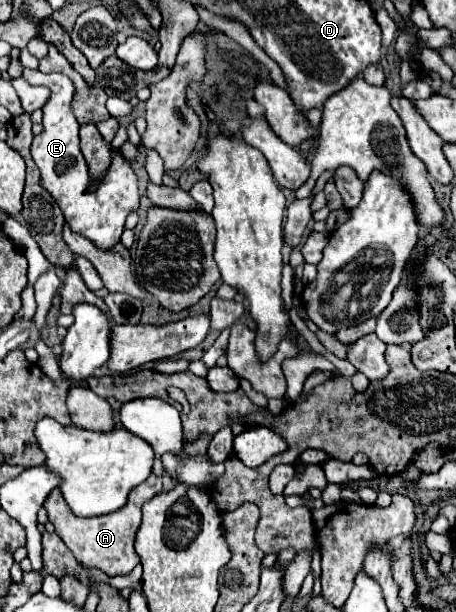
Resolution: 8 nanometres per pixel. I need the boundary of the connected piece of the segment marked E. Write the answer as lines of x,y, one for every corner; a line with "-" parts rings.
24,69
22,77
30,85
44,85
50,89
50,97
42,107
44,131
38,137
34,137
34,141
32,141
32,157
40,169
42,185
50,191
50,195
62,209
72,231
82,233
92,243
96,243
96,247
100,247
100,249
114,247
120,241
126,217
138,209
140,195
138,195
138,183
136,183
134,171
122,159
122,155
118,151
114,151
112,165
110,165
106,177
102,179
102,185
98,187
98,191
88,193
86,189
90,183
90,175
88,175
86,161
80,153
80,139
78,139
80,125
70,109
74,85
62,73
42,73
36,69

